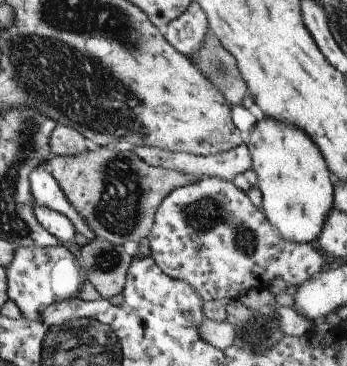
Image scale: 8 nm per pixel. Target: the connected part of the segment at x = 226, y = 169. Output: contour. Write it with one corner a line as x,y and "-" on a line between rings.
245,144
213,156
195,156
146,146
132,146
131,152
146,165
189,175
191,183
212,175
232,181
235,175
251,169
251,159

